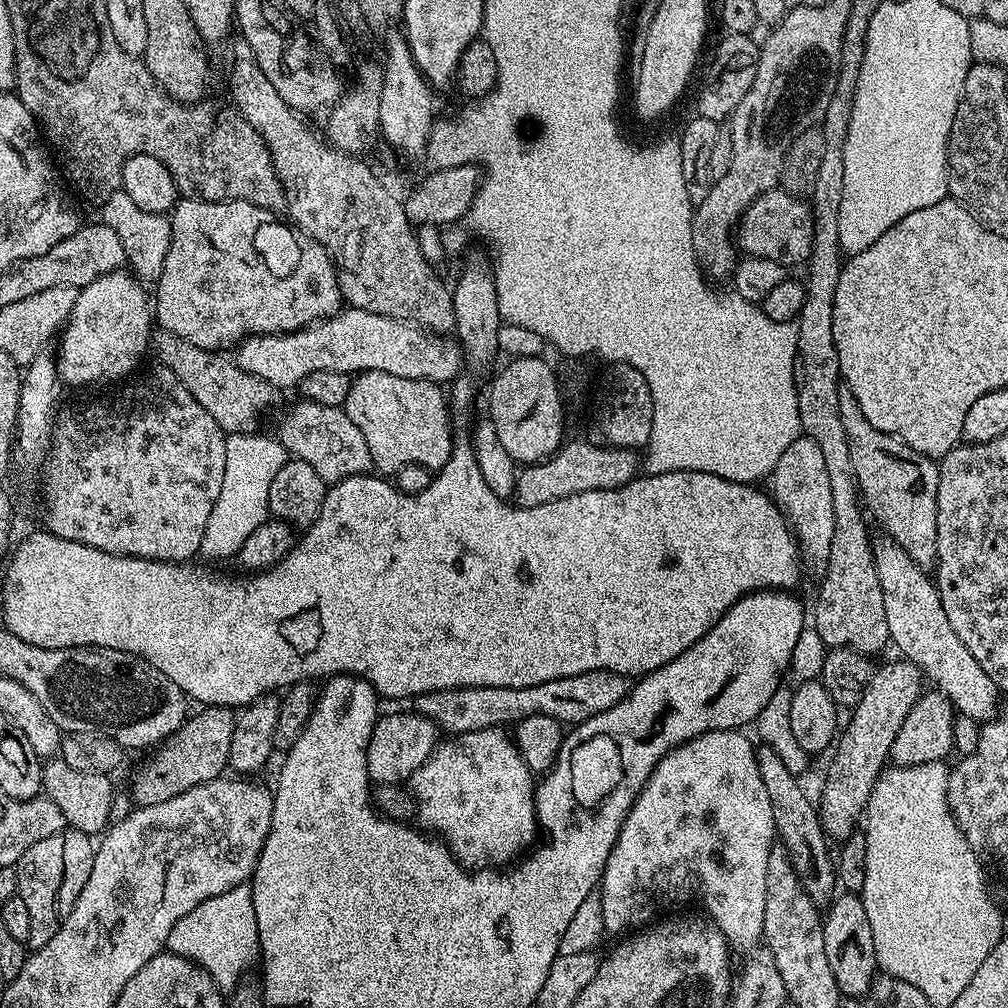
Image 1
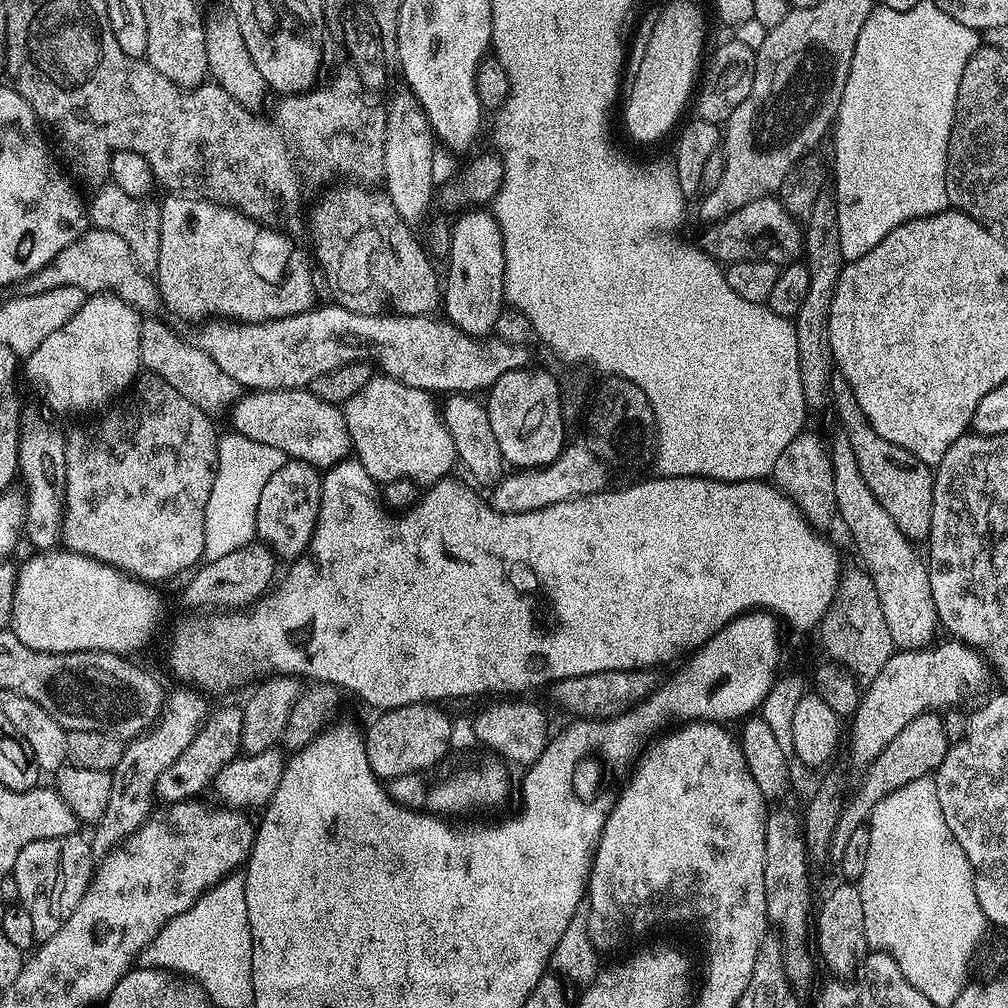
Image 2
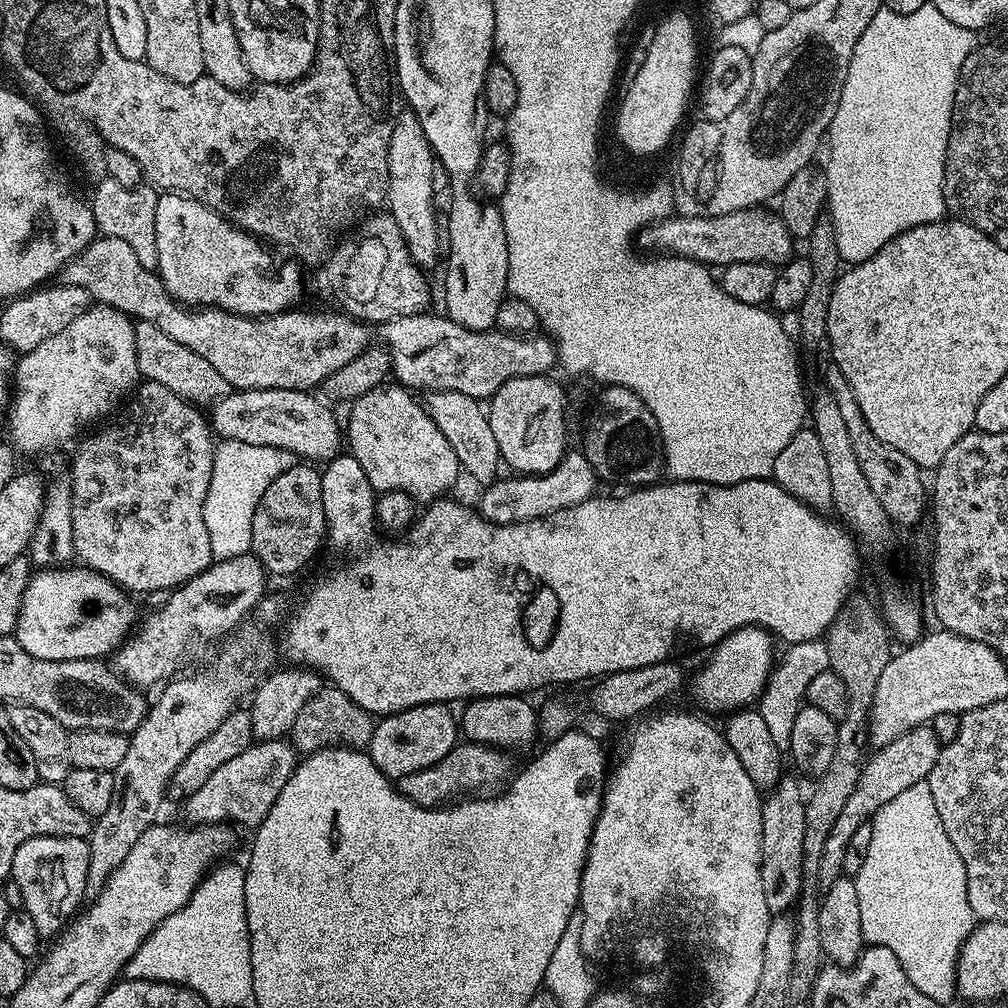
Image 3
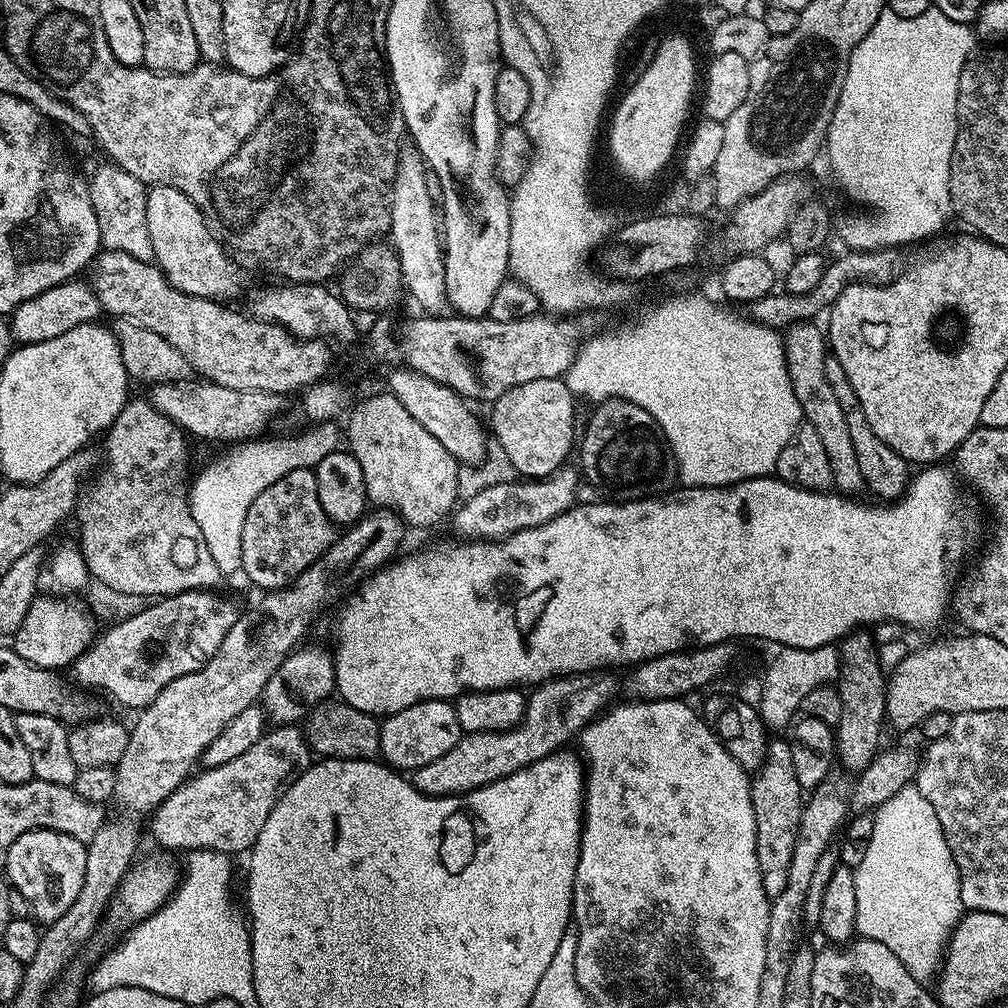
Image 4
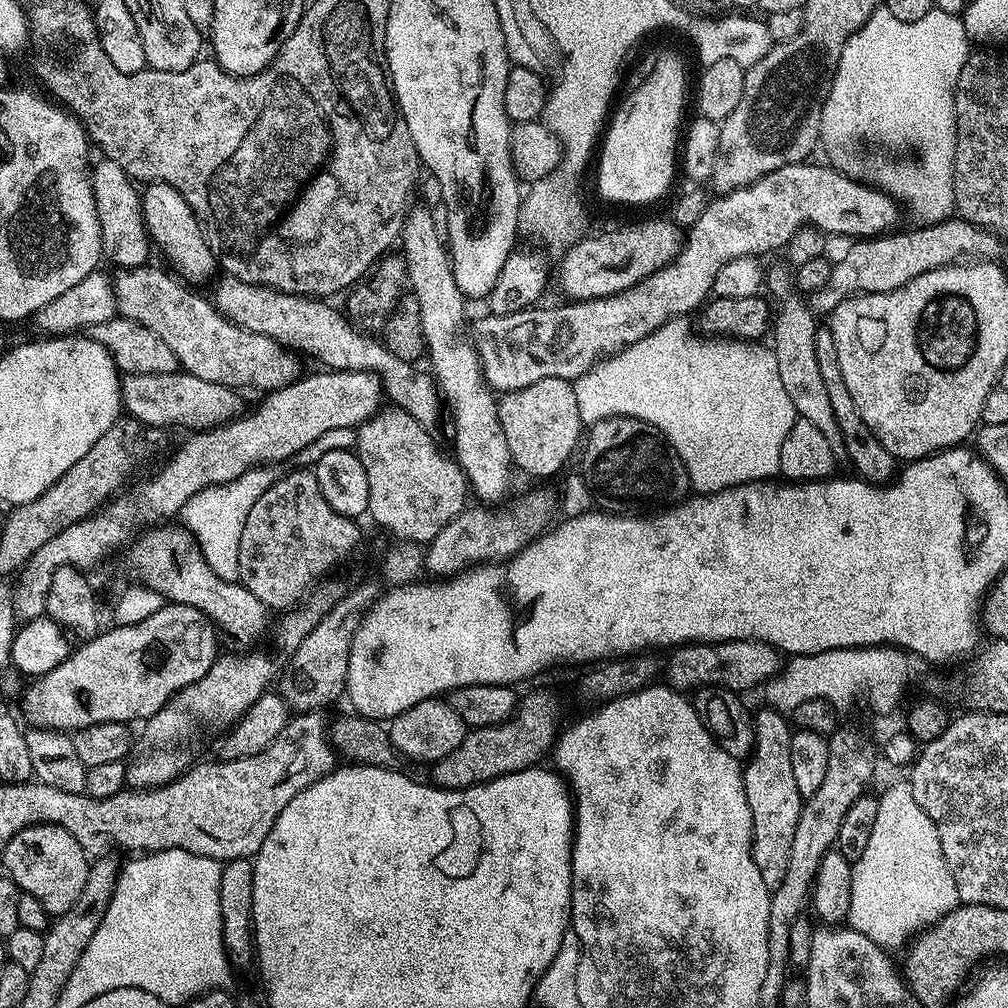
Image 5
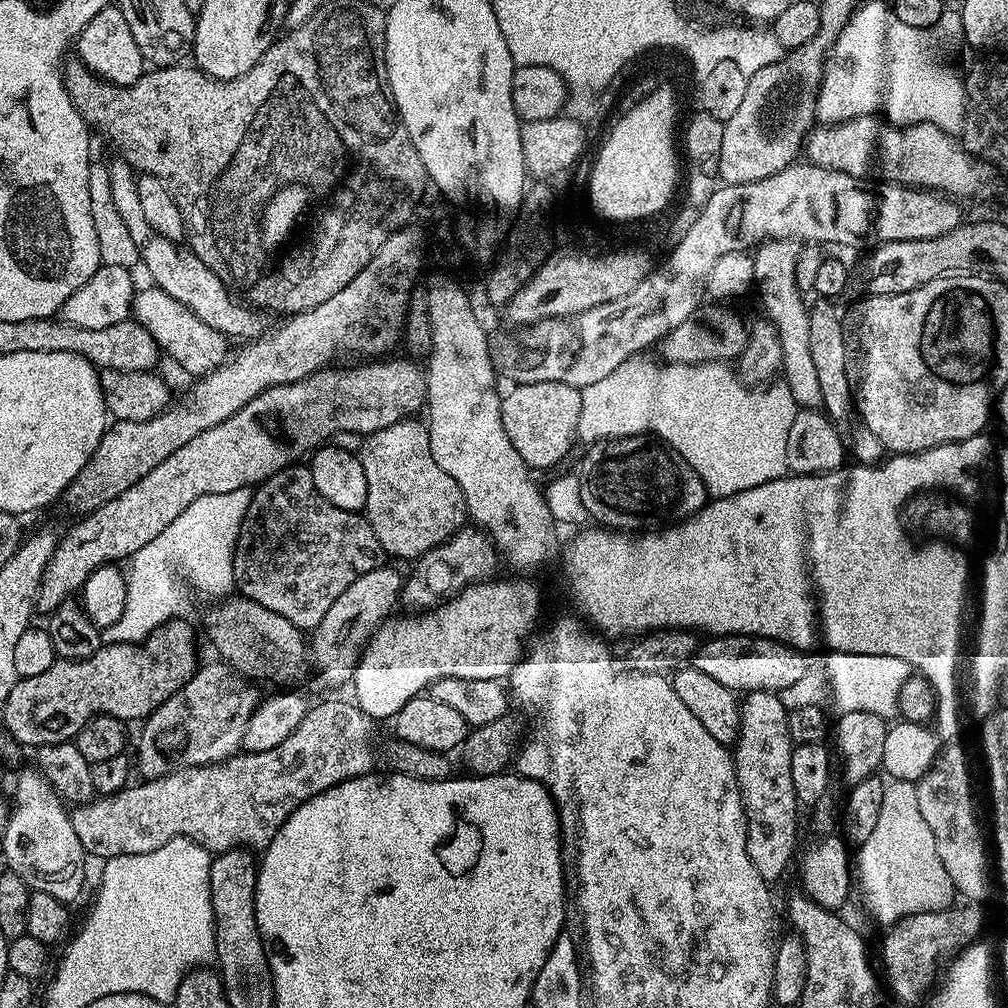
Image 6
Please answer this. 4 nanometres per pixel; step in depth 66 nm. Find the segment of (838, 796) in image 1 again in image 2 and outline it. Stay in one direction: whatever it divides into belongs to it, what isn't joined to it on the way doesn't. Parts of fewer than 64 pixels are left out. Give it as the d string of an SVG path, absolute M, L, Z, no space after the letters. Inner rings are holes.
M949 639L947 643L937 643L925 650L893 651L890 662L878 670L873 680L867 681L856 715L850 720L854 763L861 766L874 763L886 746L898 738L906 722L918 718L923 712L944 710L947 704L958 703L964 687L983 678L986 664L977 649L958 640Z

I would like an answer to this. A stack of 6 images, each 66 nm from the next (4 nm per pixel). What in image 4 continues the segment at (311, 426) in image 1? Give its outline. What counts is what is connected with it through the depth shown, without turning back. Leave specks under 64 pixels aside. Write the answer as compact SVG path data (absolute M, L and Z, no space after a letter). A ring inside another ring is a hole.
M200 378L178 380L175 384L153 384L150 399L154 407L175 420L191 437L200 440L244 442L259 437L268 428L272 416L280 412L281 397L262 390L230 390L230 386L210 384Z

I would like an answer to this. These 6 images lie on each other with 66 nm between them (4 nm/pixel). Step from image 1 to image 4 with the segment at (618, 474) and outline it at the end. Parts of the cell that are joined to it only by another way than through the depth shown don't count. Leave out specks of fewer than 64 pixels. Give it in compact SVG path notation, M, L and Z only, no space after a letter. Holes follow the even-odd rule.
M568 467L555 468L548 476L516 478L513 484L488 484L485 488L478 489L465 504L463 501L451 513L453 530L461 532L464 540L500 542L505 538L511 538L515 532L537 528L550 522L550 518L567 512L577 503L580 474L575 467Z

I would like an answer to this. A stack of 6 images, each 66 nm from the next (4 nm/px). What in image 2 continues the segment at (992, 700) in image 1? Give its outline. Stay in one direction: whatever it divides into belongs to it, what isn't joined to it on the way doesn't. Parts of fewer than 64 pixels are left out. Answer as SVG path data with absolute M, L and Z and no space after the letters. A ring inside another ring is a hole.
M842 430L837 431L837 436L830 442L830 455L832 458L832 473L834 474L834 498L836 499L835 515L838 520L848 527L852 540L856 543L856 552L861 556L864 571L870 574L874 582L874 590L878 590L878 602L882 602L882 615L886 617L886 626L890 629L890 638L893 645L900 650L924 650L937 639L940 619L934 606L934 594L930 590L928 566L923 555L916 553L917 545L909 540L898 526L894 526L894 518L882 510L878 498L866 486L862 478L862 470L858 470L858 460L854 458L854 450L850 446L850 438Z

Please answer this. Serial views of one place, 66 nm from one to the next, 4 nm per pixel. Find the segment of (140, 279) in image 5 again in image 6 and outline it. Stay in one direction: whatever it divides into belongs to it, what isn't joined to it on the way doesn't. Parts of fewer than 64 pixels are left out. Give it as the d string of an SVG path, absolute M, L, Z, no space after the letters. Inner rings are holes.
M155 286L141 287L132 298L132 316L154 338L165 357L176 360L180 368L185 368L192 378L205 376L210 370L223 364L230 355L229 337L223 336L198 318L182 302L178 302Z

